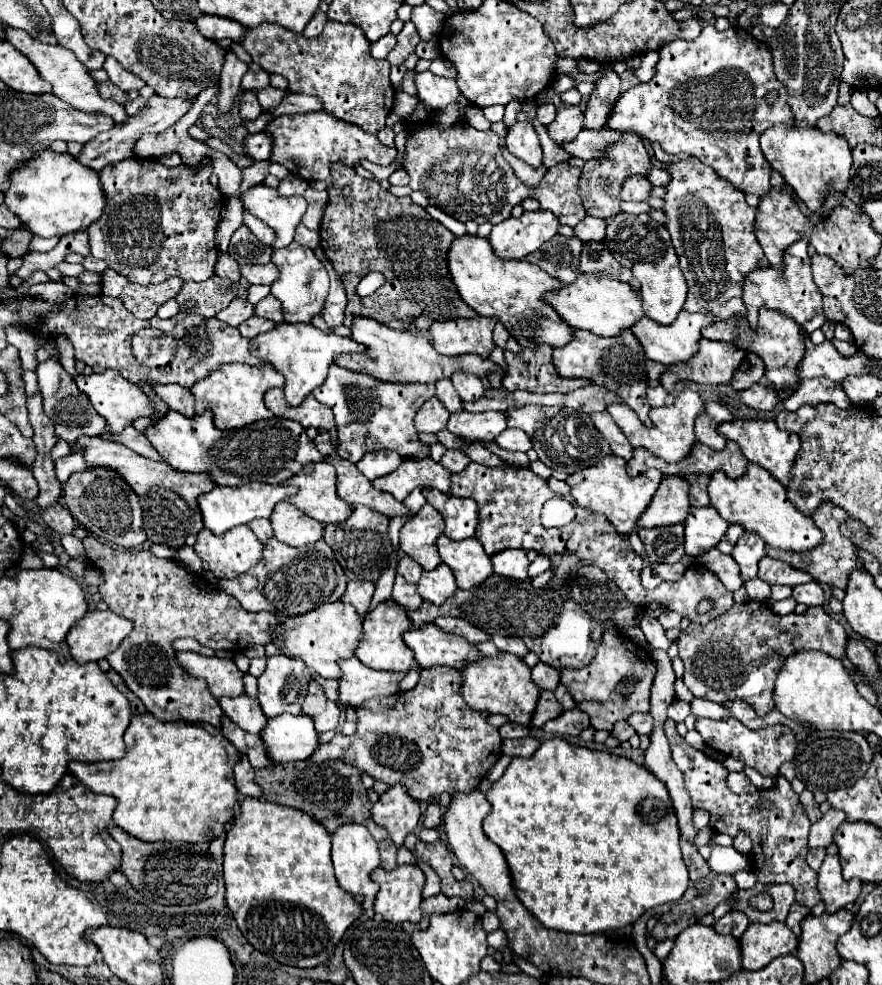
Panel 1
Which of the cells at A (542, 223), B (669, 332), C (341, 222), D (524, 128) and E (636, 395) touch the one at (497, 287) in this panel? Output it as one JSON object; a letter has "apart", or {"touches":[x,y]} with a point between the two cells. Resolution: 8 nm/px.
{"A":{"touches":[499,257]},"B":"apart","C":{"touches":[454,282]},"D":"apart","E":{"touches":[568,342]}}

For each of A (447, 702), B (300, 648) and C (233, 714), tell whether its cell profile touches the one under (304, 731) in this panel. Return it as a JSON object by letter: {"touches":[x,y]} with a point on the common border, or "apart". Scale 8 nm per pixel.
{"A":{"touches":[314,751]},"B":"apart","C":{"touches":[264,727]}}

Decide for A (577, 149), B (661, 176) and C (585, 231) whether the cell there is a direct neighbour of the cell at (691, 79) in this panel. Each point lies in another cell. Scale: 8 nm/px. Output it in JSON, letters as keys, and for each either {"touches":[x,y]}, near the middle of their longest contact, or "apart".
{"A":{"touches":[616,130]},"B":"apart","C":"apart"}

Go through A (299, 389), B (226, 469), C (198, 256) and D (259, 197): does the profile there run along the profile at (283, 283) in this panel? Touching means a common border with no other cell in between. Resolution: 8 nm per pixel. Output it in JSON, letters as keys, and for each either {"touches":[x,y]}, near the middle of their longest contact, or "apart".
{"A":{"touches":[296,322]},"B":"apart","C":"apart","D":{"touches":[284,247]}}

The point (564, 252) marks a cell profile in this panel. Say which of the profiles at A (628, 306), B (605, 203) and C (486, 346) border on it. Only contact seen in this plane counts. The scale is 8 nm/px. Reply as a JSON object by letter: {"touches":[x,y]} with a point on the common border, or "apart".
{"A":{"touches":[573,281]},"B":"apart","C":"apart"}

